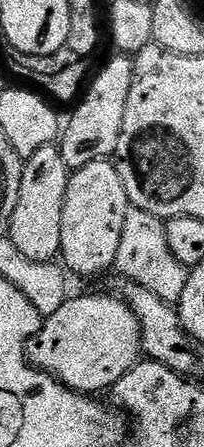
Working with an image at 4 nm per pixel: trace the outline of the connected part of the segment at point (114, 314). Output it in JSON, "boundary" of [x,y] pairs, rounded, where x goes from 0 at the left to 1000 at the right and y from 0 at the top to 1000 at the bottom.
{"boundary":[[[392,660],[377,669],[368,662],[324,671],[284,700],[201,720],[196,743],[137,767],[137,810],[230,839],[260,839],[319,866],[397,879],[525,877],[578,850],[618,843],[627,828],[696,803],[686,720],[603,669],[549,660]]]}

